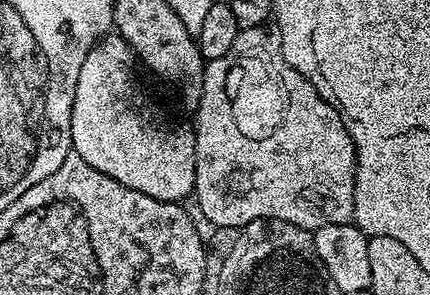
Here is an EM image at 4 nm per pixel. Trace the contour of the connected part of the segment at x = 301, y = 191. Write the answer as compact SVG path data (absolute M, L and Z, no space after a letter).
M264 24L248 30L240 30L233 48L225 56L210 59L203 67L203 91L199 105L194 107L195 122L195 188L193 198L199 202L202 211L219 228L225 226L244 226L258 218L276 218L289 224L297 224L309 231L316 231L329 224L345 224L355 217L355 145L347 131L347 122L338 110L320 96L318 88L301 72L287 63L281 52L281 36L274 25Z

